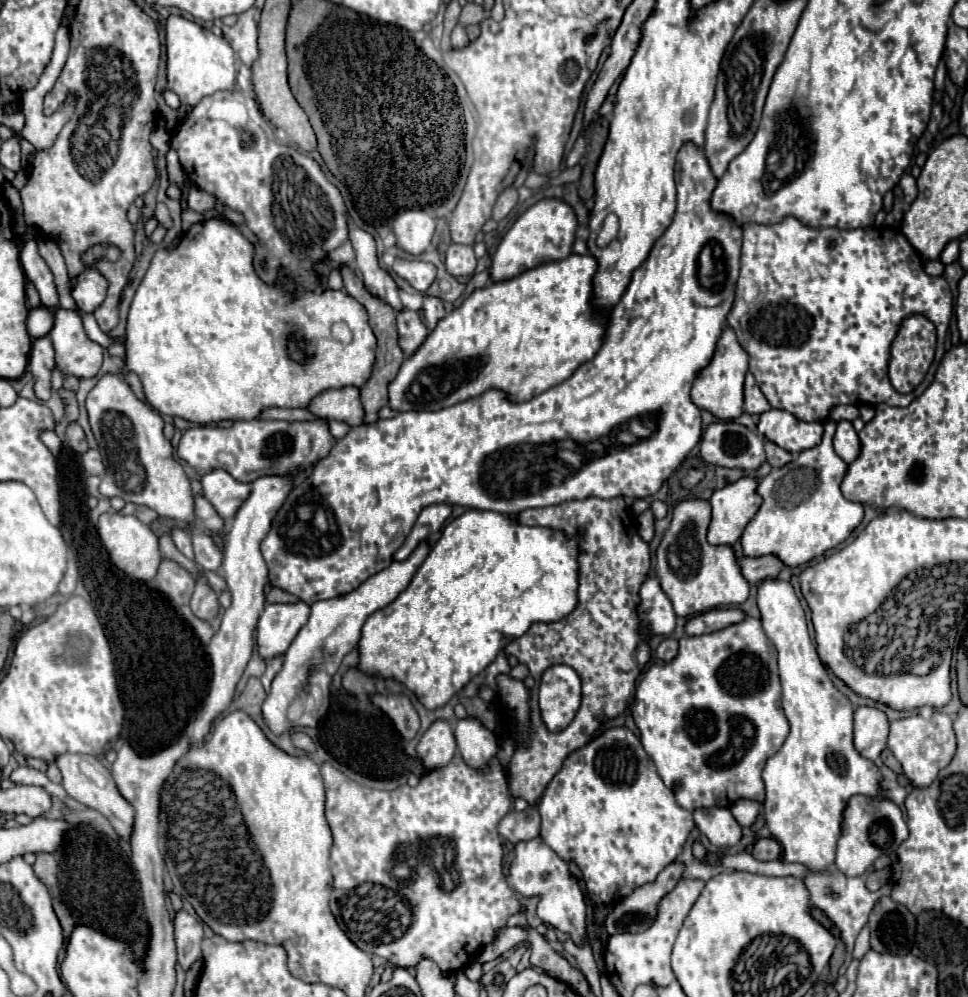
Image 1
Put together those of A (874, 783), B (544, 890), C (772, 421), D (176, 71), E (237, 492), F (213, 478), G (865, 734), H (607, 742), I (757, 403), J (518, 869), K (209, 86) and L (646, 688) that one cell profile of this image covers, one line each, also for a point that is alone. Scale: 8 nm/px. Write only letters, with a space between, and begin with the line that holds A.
A
B J
C
D K
E F
G
H
I
L

